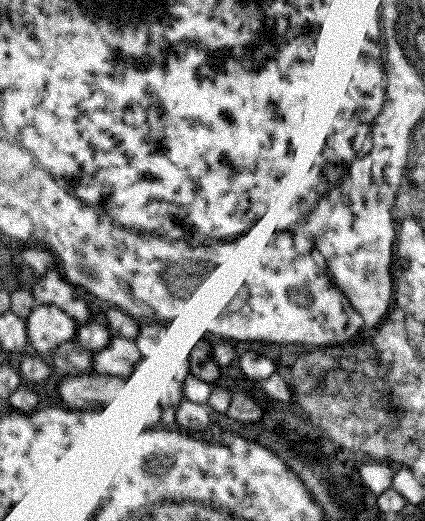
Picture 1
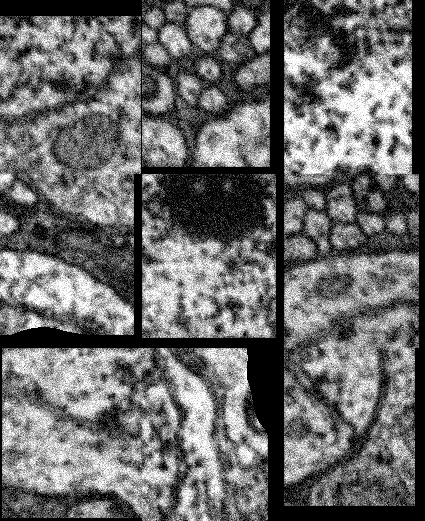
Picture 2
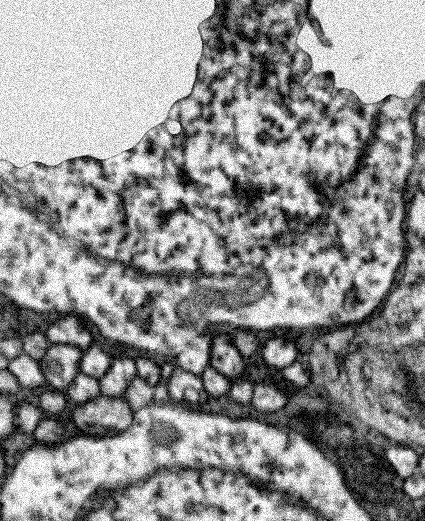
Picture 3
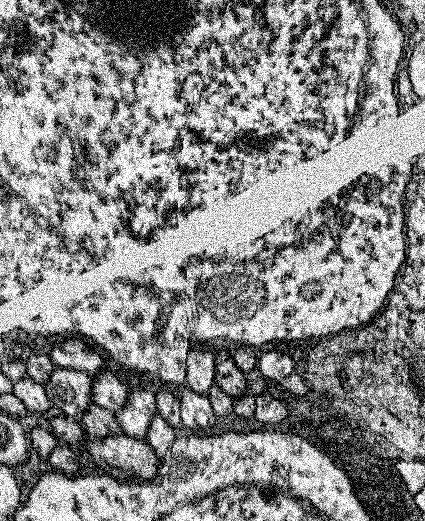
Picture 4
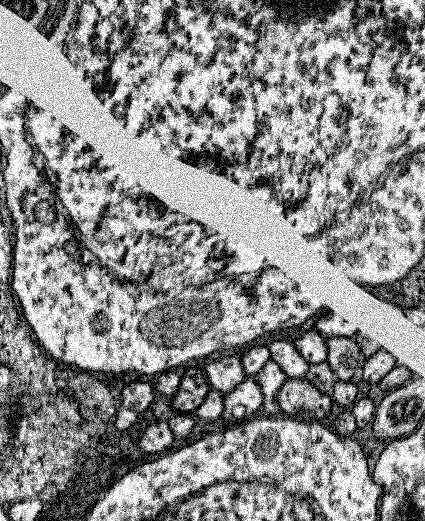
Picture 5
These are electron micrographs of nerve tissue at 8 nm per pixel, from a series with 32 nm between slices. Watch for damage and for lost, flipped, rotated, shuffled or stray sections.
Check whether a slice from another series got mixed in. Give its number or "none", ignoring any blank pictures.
none

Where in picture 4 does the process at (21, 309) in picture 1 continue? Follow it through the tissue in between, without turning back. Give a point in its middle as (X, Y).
(40, 366)

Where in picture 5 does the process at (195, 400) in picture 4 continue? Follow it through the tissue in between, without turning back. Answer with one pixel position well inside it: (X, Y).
(248, 394)

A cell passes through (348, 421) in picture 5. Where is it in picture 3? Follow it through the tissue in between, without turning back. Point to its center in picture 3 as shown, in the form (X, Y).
(48, 432)

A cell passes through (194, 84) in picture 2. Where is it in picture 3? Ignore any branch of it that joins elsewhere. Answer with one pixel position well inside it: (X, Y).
(29, 416)

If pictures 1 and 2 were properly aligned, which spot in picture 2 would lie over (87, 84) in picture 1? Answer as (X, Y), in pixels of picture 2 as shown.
(213, 299)

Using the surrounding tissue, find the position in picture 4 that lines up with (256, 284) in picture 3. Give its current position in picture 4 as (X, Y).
(253, 298)

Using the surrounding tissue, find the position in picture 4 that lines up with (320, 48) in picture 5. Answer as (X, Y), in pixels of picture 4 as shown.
(111, 72)

